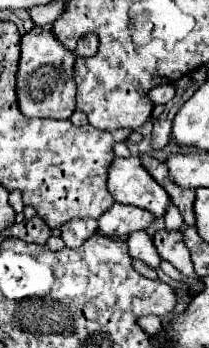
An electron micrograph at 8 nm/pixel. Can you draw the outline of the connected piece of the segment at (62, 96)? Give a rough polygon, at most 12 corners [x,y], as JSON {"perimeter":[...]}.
{"perimeter":[[51,28],[21,38],[19,108],[27,118],[75,112],[73,62]]}

